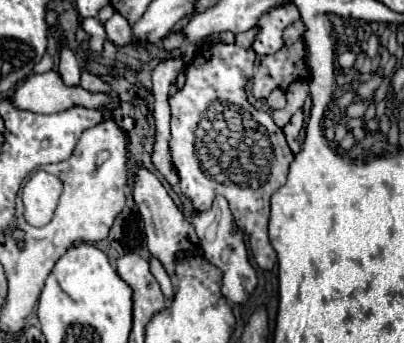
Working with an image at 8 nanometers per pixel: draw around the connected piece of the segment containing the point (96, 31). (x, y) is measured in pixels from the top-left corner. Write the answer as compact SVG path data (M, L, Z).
M83 19L81 27L83 27L83 29L89 33L89 37L91 37L91 49L101 51L103 41L105 41L105 29L103 29L103 23L97 21L97 19Z

